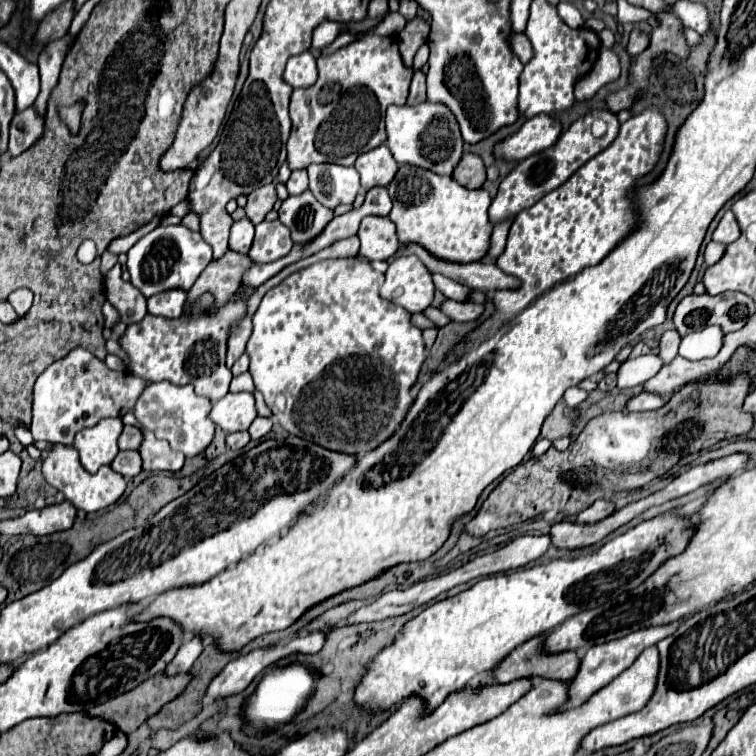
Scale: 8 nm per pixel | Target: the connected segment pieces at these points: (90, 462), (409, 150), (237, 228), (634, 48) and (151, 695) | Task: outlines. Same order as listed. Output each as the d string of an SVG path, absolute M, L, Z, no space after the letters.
M120 416L102 418L96 426L84 428L76 434L74 446L80 452L80 462L86 470L96 472L100 466L110 464L118 454L118 438L122 434L124 422Z
M420 102L416 106L390 106L386 110L388 148L398 164L428 168L436 174L452 174L462 156L462 134L452 110L440 102Z
M248 218L236 220L232 230L230 230L230 248L242 254L248 254L250 246L252 246L252 238L254 238L254 224Z
M632 32L630 34L630 42L628 42L628 54L630 56L640 54L640 52L644 52L648 48L648 44L650 44L648 34L644 34L644 32Z
M186 672L186 674L176 674L176 676L156 674L156 676L148 678L146 682L142 682L140 686L136 686L134 690L130 690L130 692L126 692L126 694L120 694L120 696L116 696L116 698L112 698L112 700L100 704L100 706L94 706L94 708L90 710L90 714L92 714L92 716L100 716L100 718L104 718L104 720L112 720L112 722L118 726L118 730L122 730L124 734L130 734L130 732L134 732L142 722L146 722L146 718L150 718L152 714L156 714L164 704L168 704L170 700L174 700L174 698L190 684L192 678L194 678L194 676L192 676L190 672Z

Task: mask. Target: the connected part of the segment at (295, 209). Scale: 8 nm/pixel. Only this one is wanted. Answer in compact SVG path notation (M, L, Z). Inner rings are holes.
M304 190L298 196L288 196L278 214L278 220L290 228L294 242L308 242L324 230L324 226L332 220L334 210L322 206L310 190Z

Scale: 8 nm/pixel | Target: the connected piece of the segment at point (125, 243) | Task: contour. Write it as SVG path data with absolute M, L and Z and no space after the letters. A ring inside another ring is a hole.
M152 220L150 224L146 224L146 226L142 226L140 230L134 230L132 234L128 234L128 236L118 236L118 238L114 238L112 242L110 242L110 246L108 246L108 252L112 252L112 254L116 254L116 256L120 256L120 254L126 254L142 236L146 236L146 232L150 232L150 230L154 230L156 226L158 226L158 222L160 220Z

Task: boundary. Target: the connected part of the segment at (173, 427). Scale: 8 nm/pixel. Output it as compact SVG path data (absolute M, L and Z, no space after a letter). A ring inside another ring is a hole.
M168 380L148 384L144 392L140 394L136 406L134 406L134 416L136 420L146 428L156 434L156 438L164 438L170 442L174 450L180 450L186 458L198 456L208 448L208 444L214 438L214 422L208 418L208 410L212 408L210 400L204 396L198 396L194 392L192 384L172 384Z

